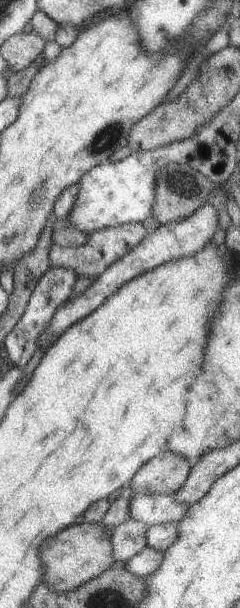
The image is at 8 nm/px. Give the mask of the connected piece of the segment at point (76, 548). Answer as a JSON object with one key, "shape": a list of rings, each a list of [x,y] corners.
{"shape":[[[81,523],[71,525],[57,535],[49,537],[49,541],[43,541],[39,545],[39,559],[43,561],[43,582],[49,583],[55,591],[70,591],[79,588],[101,573],[111,569],[117,559],[113,557],[111,547],[111,533],[115,526],[98,523]]]}

